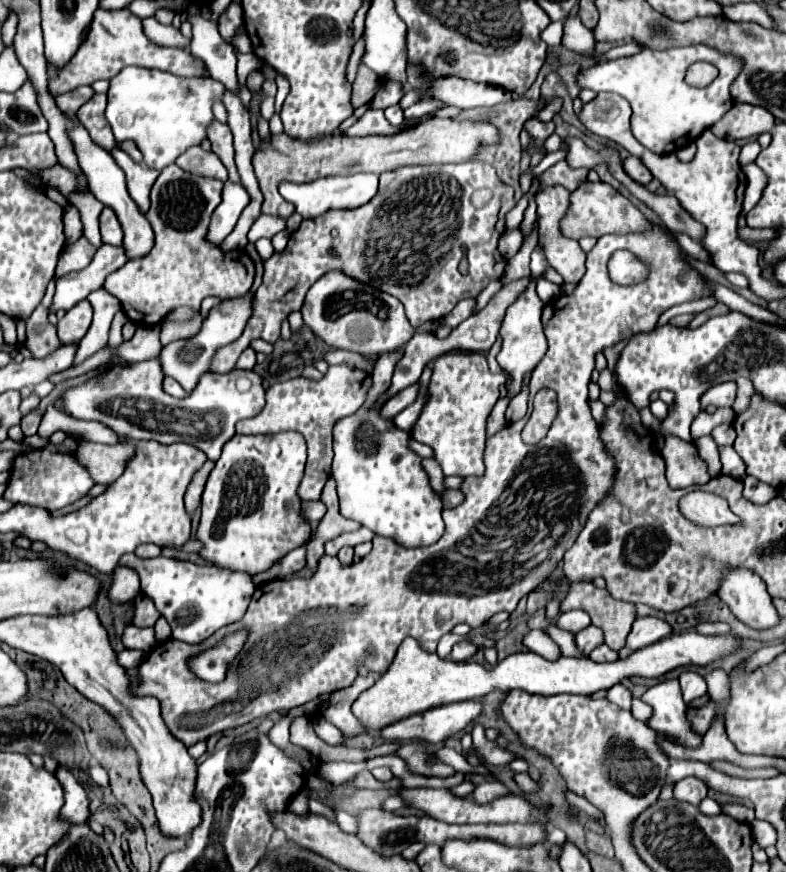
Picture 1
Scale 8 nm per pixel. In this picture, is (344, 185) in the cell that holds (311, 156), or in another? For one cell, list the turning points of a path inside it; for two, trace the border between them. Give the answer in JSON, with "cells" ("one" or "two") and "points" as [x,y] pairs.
{"cells":"two","points":[[294,210],[291,203],[279,193],[278,186],[283,181],[305,184],[330,176],[353,176],[359,173],[379,175]]}

